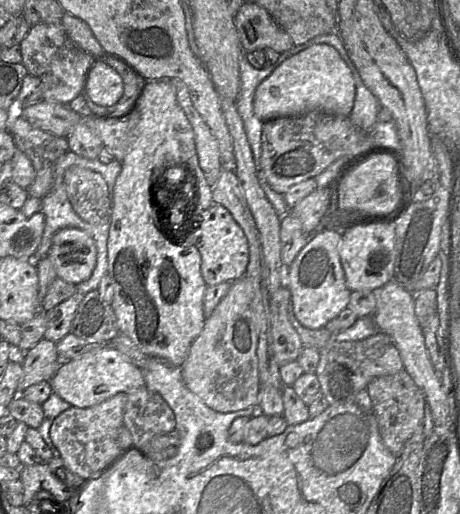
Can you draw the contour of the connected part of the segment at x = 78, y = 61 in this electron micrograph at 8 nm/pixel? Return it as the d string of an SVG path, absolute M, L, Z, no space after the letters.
M61 24L32 26L21 41L22 64L28 75L41 81L43 101L67 104L81 95L84 80L93 65L93 56L78 48L66 35Z

